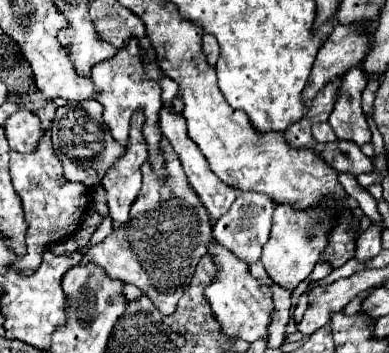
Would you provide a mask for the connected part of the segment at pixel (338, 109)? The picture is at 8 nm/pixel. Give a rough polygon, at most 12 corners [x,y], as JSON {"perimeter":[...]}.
{"perimeter":[[366,75],[342,77],[328,119],[338,139],[364,145],[372,137],[360,107]]}

